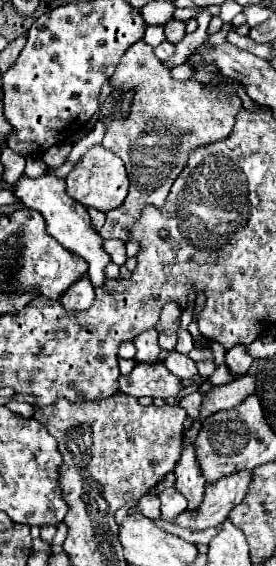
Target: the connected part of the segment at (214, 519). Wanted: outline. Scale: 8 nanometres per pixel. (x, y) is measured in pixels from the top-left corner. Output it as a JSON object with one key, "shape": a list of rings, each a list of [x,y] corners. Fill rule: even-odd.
{"shape":[[[244,470],[222,478],[216,484],[208,484],[200,510],[184,510],[172,524],[190,530],[206,530],[222,524],[228,518],[228,512],[244,498],[250,478],[252,472]]]}

